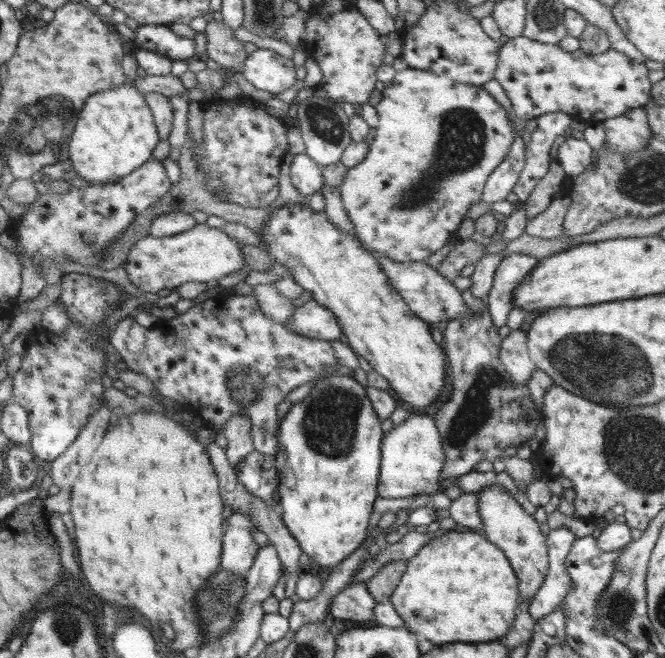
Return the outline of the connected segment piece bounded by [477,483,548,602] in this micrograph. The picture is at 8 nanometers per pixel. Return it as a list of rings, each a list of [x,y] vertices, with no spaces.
[[[490,484],[478,491],[478,512],[482,516],[483,529],[481,533],[492,544],[498,545],[510,561],[510,565],[518,577],[518,596],[520,602],[530,601],[540,589],[544,575],[548,571],[547,538],[539,530],[538,522],[533,515],[512,497],[512,494],[502,485]]]

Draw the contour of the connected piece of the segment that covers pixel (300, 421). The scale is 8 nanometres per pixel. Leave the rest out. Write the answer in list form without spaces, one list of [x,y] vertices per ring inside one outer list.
[[[332,374],[315,382],[302,401],[290,407],[280,420],[279,448],[274,456],[278,468],[278,495],[282,507],[283,524],[298,541],[302,552],[320,566],[334,569],[338,563],[362,545],[370,530],[368,521],[373,512],[381,463],[381,420],[374,412],[366,390],[351,376]]]

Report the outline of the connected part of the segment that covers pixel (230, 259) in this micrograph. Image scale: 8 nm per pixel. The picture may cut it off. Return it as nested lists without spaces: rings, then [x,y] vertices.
[[[203,223],[177,235],[156,238],[149,234],[133,246],[129,260],[123,267],[130,282],[145,294],[158,293],[164,288],[174,290],[189,281],[220,281],[224,276],[234,274],[245,266],[241,244],[234,237],[230,238],[221,228]]]

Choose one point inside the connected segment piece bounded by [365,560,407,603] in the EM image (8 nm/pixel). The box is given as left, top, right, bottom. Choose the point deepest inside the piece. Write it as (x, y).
(381, 585)

